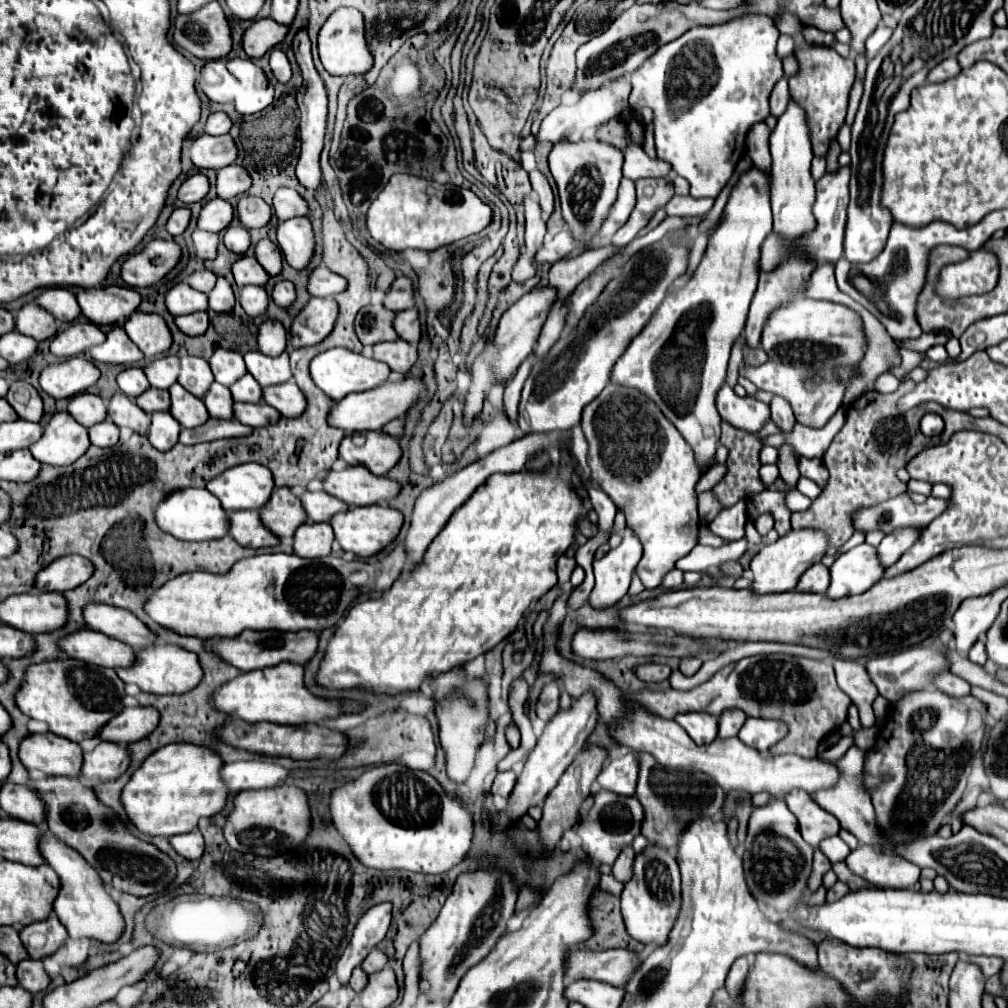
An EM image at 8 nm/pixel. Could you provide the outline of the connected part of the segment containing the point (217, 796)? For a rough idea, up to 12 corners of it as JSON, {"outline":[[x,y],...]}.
{"outline":[[170,743],[122,791],[148,835],[190,833],[226,807],[222,757]]}

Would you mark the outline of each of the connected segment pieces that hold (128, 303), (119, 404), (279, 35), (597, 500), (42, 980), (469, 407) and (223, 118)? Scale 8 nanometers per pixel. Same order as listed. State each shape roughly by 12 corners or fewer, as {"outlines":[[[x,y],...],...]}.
{"outlines":[[[118,285],[80,289],[76,299],[96,325],[122,325],[142,303]],[[116,393],[108,417],[140,435],[150,429],[150,415],[130,397]],[[258,19],[244,33],[244,51],[258,59],[282,43],[286,25]],[[586,481],[594,511],[598,513],[598,529],[610,531],[616,507],[604,491],[590,489]],[[24,959],[16,965],[18,983],[30,993],[50,985],[42,961]],[[552,285],[534,287],[500,319],[496,359],[472,363],[464,405],[470,425],[484,393],[514,375],[534,351],[556,301]],[[212,113],[208,117],[206,133],[228,133],[232,121],[226,113]]]}

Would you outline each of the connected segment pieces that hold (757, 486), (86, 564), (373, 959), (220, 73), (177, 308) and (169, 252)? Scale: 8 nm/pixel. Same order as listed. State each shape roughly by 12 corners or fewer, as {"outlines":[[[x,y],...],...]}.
{"outlines":[[[774,421],[750,435],[722,423],[730,449],[728,473],[712,489],[722,505],[764,489],[760,437],[778,433]],[[82,555],[52,561],[36,577],[38,591],[70,591],[94,573]],[[374,949],[362,963],[370,975],[388,963],[380,949]],[[222,59],[208,61],[200,87],[210,101],[232,103],[236,79]],[[178,283],[166,295],[172,315],[208,311],[208,295]],[[156,239],[122,265],[130,287],[150,287],[182,259],[174,241]]]}

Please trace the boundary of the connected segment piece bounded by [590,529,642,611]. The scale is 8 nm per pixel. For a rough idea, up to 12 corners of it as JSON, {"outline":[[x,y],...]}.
{"outline":[[630,529],[594,561],[592,609],[614,607],[628,593],[640,557]]}

